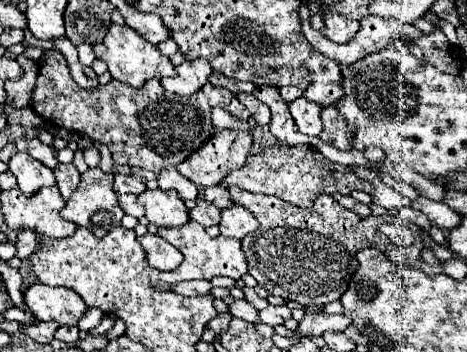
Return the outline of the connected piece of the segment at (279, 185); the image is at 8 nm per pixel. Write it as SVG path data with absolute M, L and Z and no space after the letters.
M276 143L272 147L266 147L262 153L250 153L244 167L238 171L232 171L228 177L224 177L222 185L238 185L252 193L264 193L274 195L278 199L284 199L298 207L312 207L314 199L322 193L344 193L348 195L354 189L374 193L374 185L370 181L364 181L352 173L350 167L338 165L328 161L320 151L310 149L308 145L282 145Z

